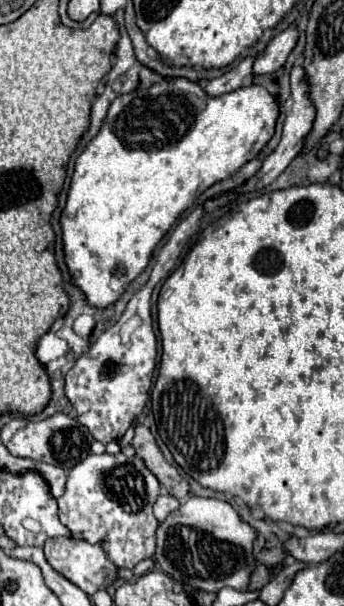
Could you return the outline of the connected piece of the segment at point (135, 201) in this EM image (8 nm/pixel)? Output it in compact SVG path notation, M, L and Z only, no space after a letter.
M178 77L118 95L108 109L102 131L76 159L68 203L60 219L66 265L74 285L82 289L88 303L94 307L112 305L130 281L146 269L158 241L168 233L174 221L192 207L194 199L216 181L232 177L264 149L274 135L278 115L278 97L268 93L262 85L238 87L230 93L210 97L198 83Z

